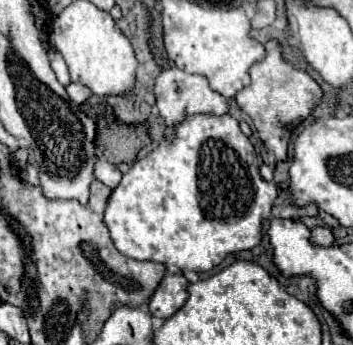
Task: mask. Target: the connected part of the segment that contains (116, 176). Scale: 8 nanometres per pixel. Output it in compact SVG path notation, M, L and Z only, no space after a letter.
M97 157L93 173L95 173L95 179L99 179L101 183L105 183L111 189L115 189L121 181L121 171L113 163L109 163L105 157Z

